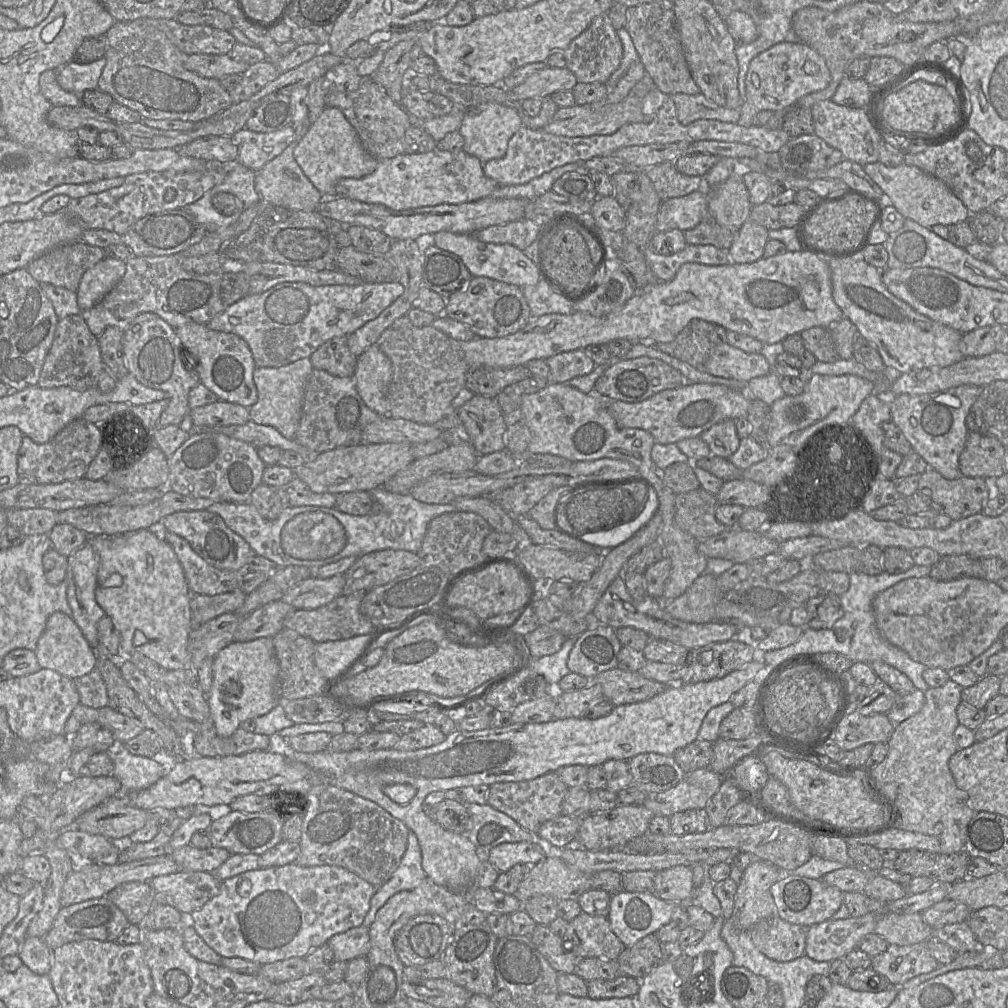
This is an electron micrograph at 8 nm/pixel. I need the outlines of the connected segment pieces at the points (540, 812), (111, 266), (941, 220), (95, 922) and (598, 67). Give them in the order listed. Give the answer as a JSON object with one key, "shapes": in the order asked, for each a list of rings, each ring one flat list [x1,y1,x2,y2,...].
{"shapes":[[[553,772,532,780,492,784,488,788,486,802,509,816,523,829,535,833,542,823,561,815,561,805,567,791,568,787]],[[105,258,86,271,77,290,82,311,94,307,125,275,126,262]],[[880,161,863,166,866,174,881,188,885,202,891,204,905,219,931,228,934,225,950,226,958,222,968,222,971,213,954,195,950,188,938,178,916,166,902,163,888,167]],[[104,896,63,906,58,912,52,927,44,935,43,939,52,950,69,942,86,939,113,942,117,940,128,925,130,923,124,913]],[[608,12,596,17,589,27,576,37,565,49,567,68,581,83,605,84,619,68,623,58,623,45,613,27]]]}

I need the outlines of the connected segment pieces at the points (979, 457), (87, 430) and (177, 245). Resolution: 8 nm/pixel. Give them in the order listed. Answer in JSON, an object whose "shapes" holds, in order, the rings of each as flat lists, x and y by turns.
{"shapes":[[[968,430,966,444,959,457,961,476,981,477,991,482,1006,472,1003,465,1005,453,1006,448,996,438]],[[79,418,65,426,54,438,38,444,24,435,18,453,18,475,21,482,54,484,85,477,90,463,102,448,101,425]],[[179,208,146,215,122,235,122,241,135,257,169,256,199,243,207,234,206,227,194,215]]]}

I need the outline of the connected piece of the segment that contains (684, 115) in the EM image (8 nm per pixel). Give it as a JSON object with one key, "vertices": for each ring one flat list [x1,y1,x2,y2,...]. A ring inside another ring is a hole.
{"vertices":[[701,92,695,95,677,93,670,95,676,105,678,120,688,125,696,120,708,119,738,123,740,111,728,109,710,101]]}

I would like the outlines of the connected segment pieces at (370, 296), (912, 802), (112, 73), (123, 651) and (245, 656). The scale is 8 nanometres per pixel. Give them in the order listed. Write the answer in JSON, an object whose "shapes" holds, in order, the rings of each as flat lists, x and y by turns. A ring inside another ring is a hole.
{"shapes":[[[397,280,390,282,360,282,356,285,313,286,304,282,283,282,271,289,254,295,247,295,206,323,207,327,233,333,249,346,256,367,281,367,311,354,326,341,348,336,391,305,404,292,404,286]],[[952,680,943,686,929,687,925,692,925,702,921,710,895,726,888,740,885,759,871,768,870,779,892,811,890,829,902,829,936,837,940,842,940,853,952,854,964,851,966,827,975,814,969,806,968,796,960,790,949,769,949,759,959,748,954,740,954,731,959,725,956,710,961,703,962,687]],[[158,19,116,22,106,36,106,65,97,89,137,111,143,119,183,120,198,124,232,105,229,92,219,80,202,77,184,67,189,55,181,52,158,29]],[[140,529,118,535,89,536,88,542,99,556,96,602,120,633,119,660,140,653,163,669,190,669,187,650,191,632,190,592,177,556,161,533]],[[271,637,231,642,212,659,213,682,207,694,210,718,218,737,231,736,247,719,254,719,279,704,279,664]]]}

